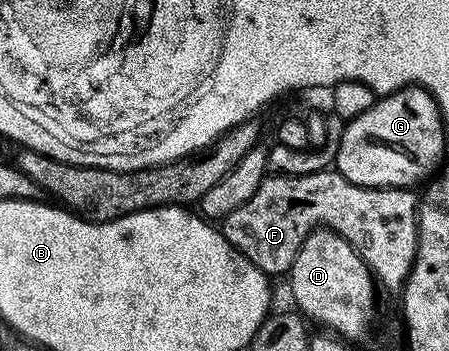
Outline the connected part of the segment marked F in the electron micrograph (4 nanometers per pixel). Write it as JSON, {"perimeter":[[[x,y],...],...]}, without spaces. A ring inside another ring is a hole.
{"perimeter":[[[333,168],[294,178],[266,176],[263,184],[259,184],[259,192],[255,192],[255,196],[251,196],[251,200],[247,200],[247,204],[232,210],[220,223],[219,229],[243,257],[251,260],[251,264],[255,264],[264,274],[270,276],[284,275],[291,269],[301,243],[312,230],[321,227],[334,230],[336,234],[343,236],[357,249],[361,259],[369,265],[374,277],[380,283],[382,281],[387,287],[397,290],[404,285],[408,278],[414,256],[417,255],[418,201],[418,195],[412,189],[356,186],[353,182],[348,182]]]}

